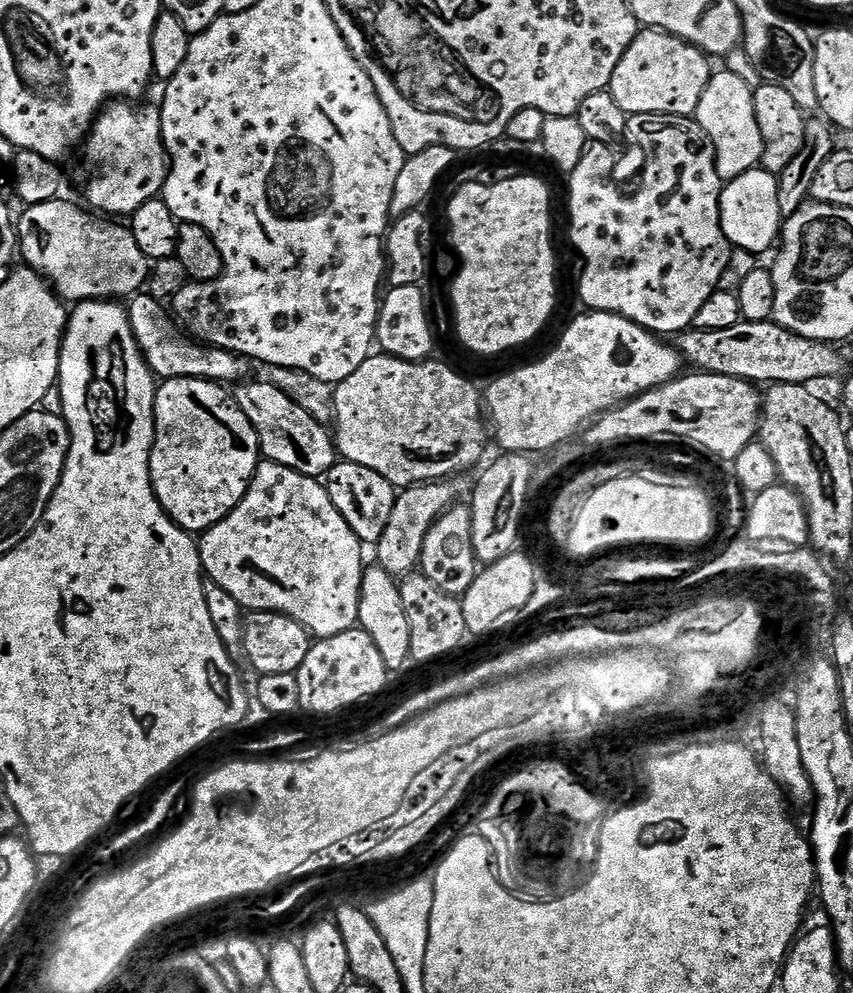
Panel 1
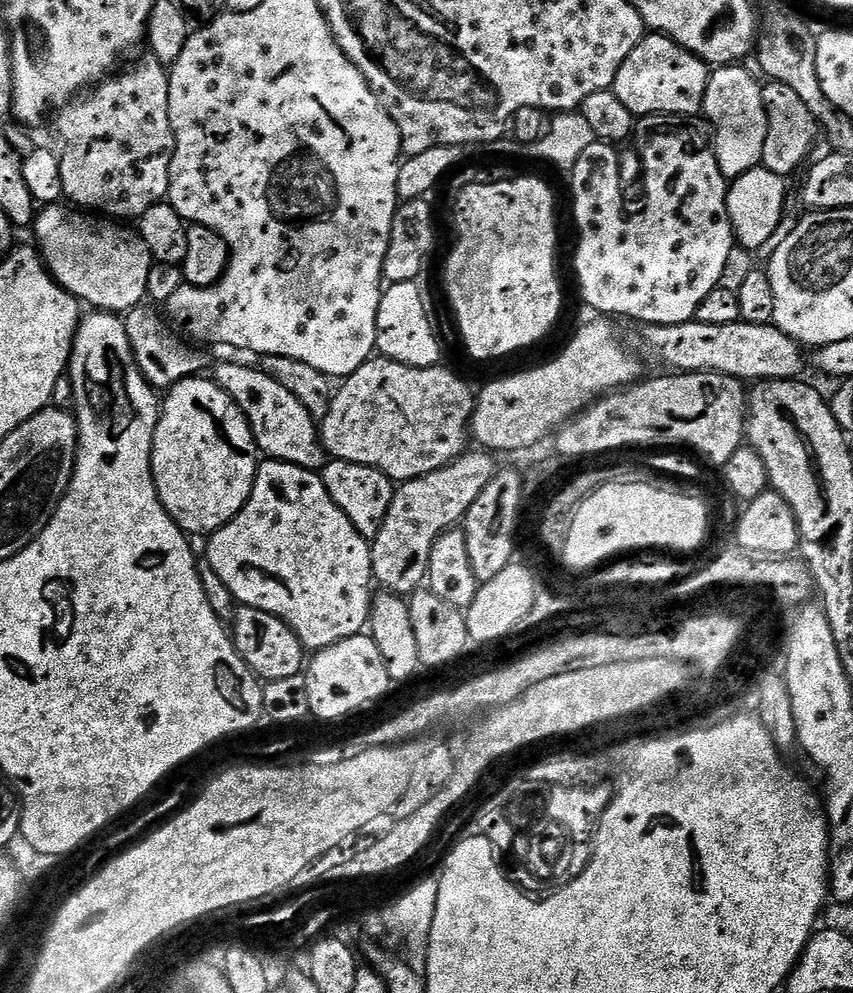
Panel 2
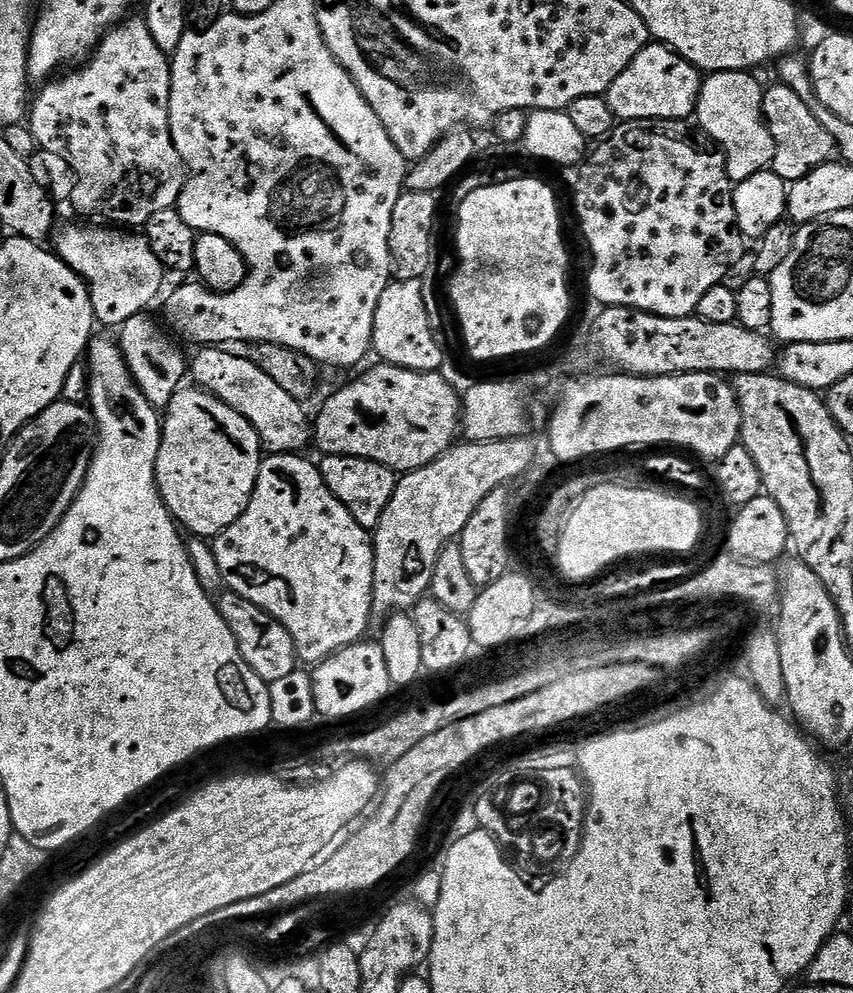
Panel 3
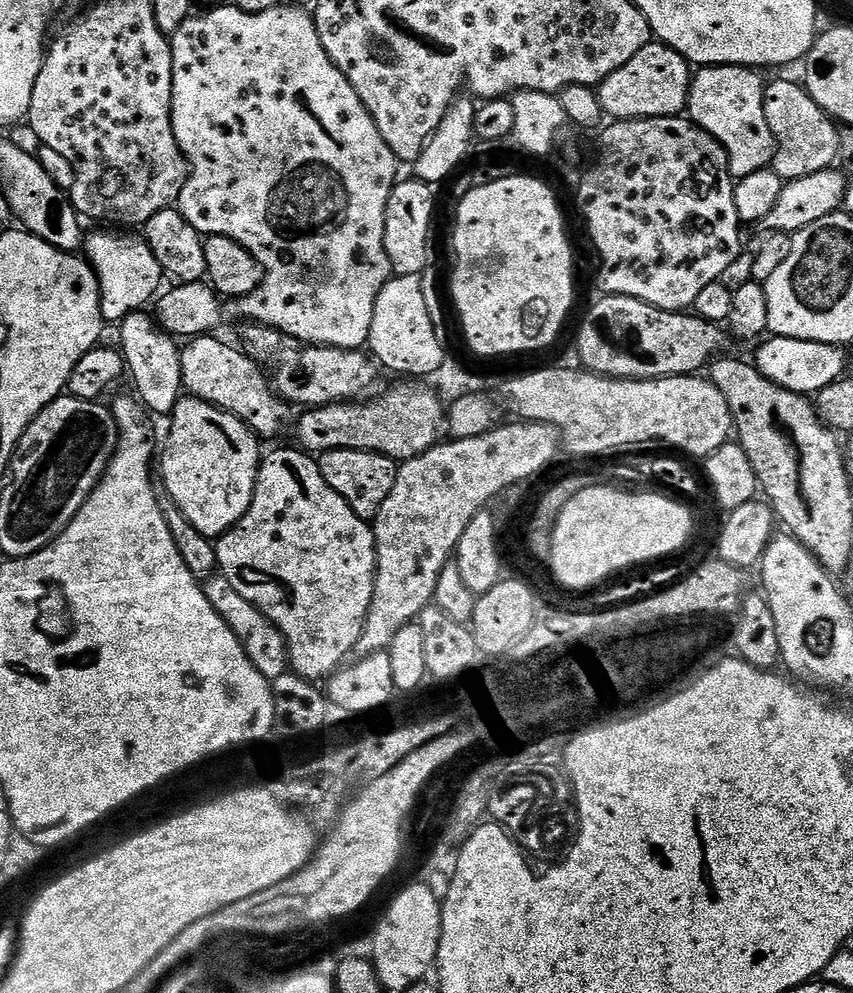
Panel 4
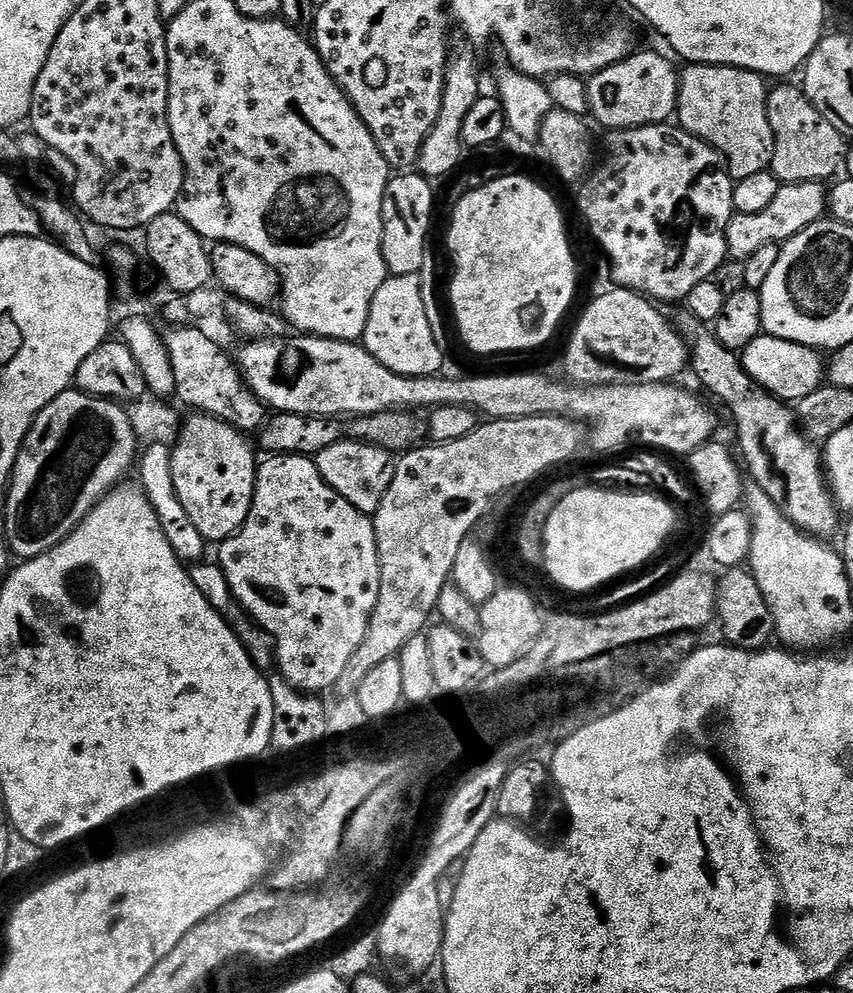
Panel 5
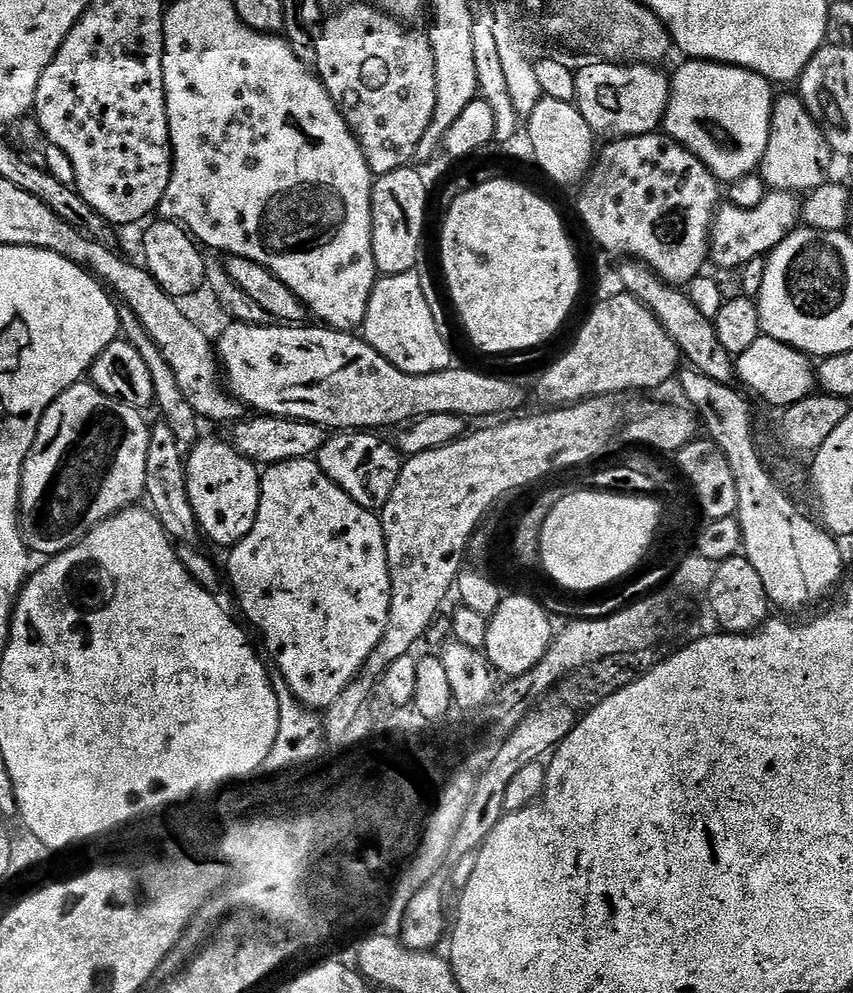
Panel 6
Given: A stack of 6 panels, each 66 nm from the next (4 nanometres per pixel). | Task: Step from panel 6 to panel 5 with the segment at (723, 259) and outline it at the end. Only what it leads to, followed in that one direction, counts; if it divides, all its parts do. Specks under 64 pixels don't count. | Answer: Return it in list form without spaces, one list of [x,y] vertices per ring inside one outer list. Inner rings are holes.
[[[819,180],[801,184],[781,184],[774,202],[758,214],[736,214],[728,227],[728,255],[733,261],[745,262],[764,246],[783,246],[790,238],[802,234],[812,224],[825,219],[828,212],[829,189]]]

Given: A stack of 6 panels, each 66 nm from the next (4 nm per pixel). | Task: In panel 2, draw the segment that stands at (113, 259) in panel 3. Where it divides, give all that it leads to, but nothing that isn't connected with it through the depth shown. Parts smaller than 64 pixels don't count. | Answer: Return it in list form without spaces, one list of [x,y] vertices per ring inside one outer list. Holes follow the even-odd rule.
[[[41,207],[34,219],[34,244],[52,277],[92,310],[125,314],[143,305],[154,261],[139,231],[131,232],[131,227],[123,223],[62,207]]]

